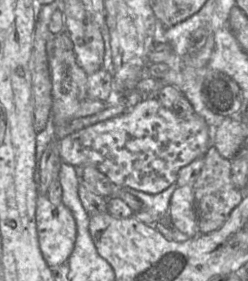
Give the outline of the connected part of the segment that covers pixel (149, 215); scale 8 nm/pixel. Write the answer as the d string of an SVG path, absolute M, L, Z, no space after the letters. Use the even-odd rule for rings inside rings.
M177 182L158 194L149 194L133 188L117 186L119 190L126 190L140 200L142 207L134 213L137 219L146 224L156 225L158 222L166 222L172 225L169 219L169 205L172 193L177 188Z

